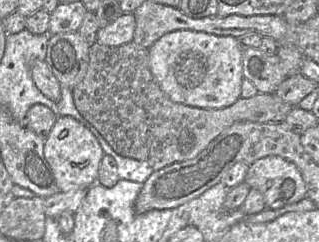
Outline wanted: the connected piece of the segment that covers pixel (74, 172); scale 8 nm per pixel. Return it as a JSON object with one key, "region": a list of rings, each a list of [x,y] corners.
{"region":[[[58,116],[44,140],[43,151],[61,191],[88,189],[95,184],[99,165],[105,154],[91,131],[70,116]]]}

